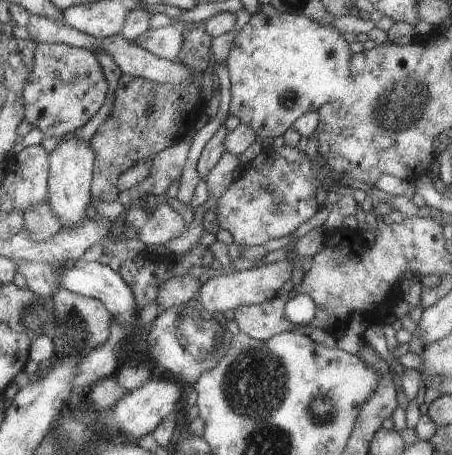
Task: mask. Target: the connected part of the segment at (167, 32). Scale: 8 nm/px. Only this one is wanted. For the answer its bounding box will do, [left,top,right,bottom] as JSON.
[134,24,182,60]

